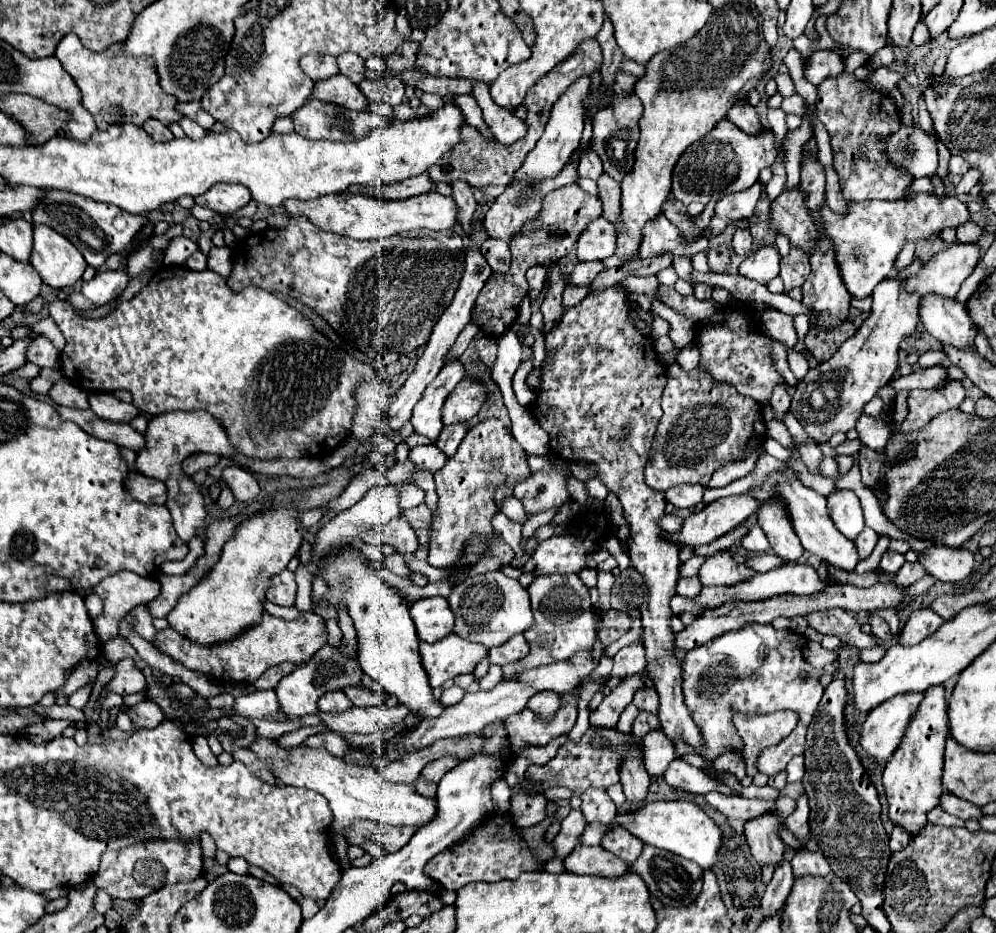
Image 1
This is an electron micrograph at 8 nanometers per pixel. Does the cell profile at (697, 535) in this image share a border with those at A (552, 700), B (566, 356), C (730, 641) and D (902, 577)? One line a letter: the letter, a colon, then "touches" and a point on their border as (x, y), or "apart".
A: apart
B: touches (669, 540)
C: apart
D: apart

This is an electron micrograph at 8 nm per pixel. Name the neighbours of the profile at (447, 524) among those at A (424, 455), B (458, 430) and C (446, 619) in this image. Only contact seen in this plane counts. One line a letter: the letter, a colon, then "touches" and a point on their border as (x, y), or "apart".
A: touches (441, 466)
B: touches (458, 445)
C: apart

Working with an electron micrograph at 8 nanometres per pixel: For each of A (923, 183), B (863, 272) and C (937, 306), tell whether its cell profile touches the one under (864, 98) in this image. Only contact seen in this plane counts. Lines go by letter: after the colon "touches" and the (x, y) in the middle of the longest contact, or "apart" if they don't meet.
A: touches (908, 186)
B: touches (878, 199)
C: apart

